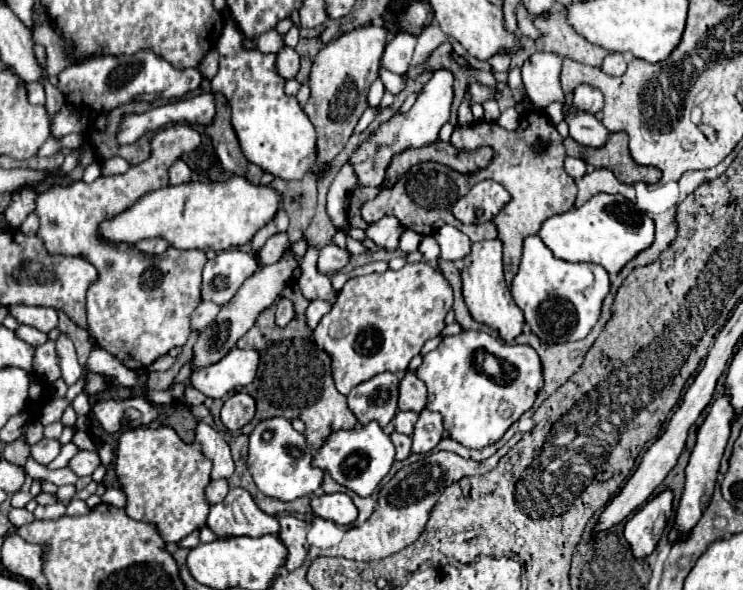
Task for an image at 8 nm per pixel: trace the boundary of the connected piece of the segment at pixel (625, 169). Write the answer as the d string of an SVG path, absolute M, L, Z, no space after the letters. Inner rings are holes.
M626 132L610 134L610 140L600 150L582 148L576 140L570 140L570 138L564 140L564 146L566 146L568 156L580 158L592 168L608 168L624 184L636 184L636 182L654 184L662 178L662 172L658 168L638 166L632 160L632 156L628 152L628 134Z

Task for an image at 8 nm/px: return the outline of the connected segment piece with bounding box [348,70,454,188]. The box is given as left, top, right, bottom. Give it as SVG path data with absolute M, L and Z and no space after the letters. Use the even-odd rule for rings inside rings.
M436 70L432 80L422 88L416 104L402 116L392 116L390 120L382 122L374 132L370 132L360 146L354 148L354 152L350 154L348 162L354 166L354 174L358 180L358 186L376 186L380 188L384 178L386 178L386 170L392 162L392 158L408 148L422 148L428 144L434 144L438 140L438 132L440 128L448 122L450 118L450 106L452 106L452 82L454 76L448 70Z

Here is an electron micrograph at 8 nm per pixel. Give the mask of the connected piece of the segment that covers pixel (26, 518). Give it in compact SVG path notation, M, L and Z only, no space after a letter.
M12 508L12 510L10 510L10 514L8 514L8 518L10 518L10 522L12 522L14 526L30 524L30 522L34 520L34 516L32 516L26 508Z

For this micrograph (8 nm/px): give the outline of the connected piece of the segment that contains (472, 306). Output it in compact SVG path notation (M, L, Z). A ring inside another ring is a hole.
M482 240L472 244L470 256L464 260L462 270L462 294L466 300L466 306L476 322L482 322L490 328L494 328L502 340L512 342L524 328L524 314L514 304L510 296L510 288L504 282L502 272L502 242L500 240Z

